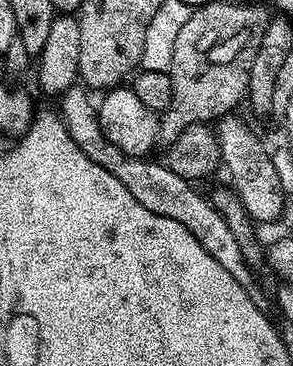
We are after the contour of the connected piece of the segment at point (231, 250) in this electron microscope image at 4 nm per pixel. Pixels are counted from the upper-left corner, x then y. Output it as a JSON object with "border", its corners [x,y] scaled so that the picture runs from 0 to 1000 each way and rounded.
{"border":[[[256,227],[215,254],[205,270],[205,279],[212,279],[208,322],[235,372],[246,374],[263,402],[287,415],[304,437],[324,440],[328,448],[348,459],[362,459],[362,464],[382,473],[382,478],[437,516],[437,527],[447,527],[451,538],[464,541],[468,555],[491,563],[491,571],[509,571],[519,582],[536,582],[546,590],[584,593],[594,604],[625,612],[628,620],[683,658],[683,669],[693,669],[696,680],[710,683],[713,697],[737,705],[737,713],[751,716],[751,724],[758,724],[765,735],[775,735],[778,746],[792,749],[792,757],[805,762],[809,773],[823,779],[829,790],[853,803],[870,803],[877,798],[870,781],[881,773],[863,746],[870,738],[863,727],[833,708],[829,683],[819,680],[819,664],[805,656],[805,642],[792,626],[782,623],[778,609],[765,604],[758,579],[744,574],[741,563],[720,546],[713,552],[696,544],[659,516],[666,508],[652,503],[645,492],[614,484],[601,473],[587,473],[580,456],[570,456],[560,445],[539,443],[539,448],[505,440],[509,434],[451,432],[444,423],[427,423],[410,407],[396,407],[389,396],[372,391],[338,347],[331,290],[321,276],[311,276],[300,257],[307,254],[276,230]]]}

